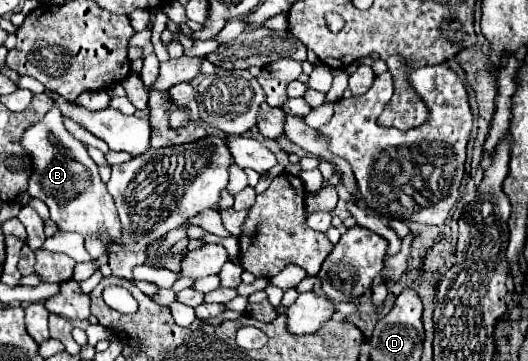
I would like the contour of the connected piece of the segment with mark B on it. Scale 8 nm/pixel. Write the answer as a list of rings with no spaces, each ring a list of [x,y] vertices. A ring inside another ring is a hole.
[[[52,107],[40,123],[30,127],[30,135],[40,143],[24,143],[26,151],[34,159],[34,173],[28,183],[28,193],[42,199],[50,209],[50,219],[58,225],[58,231],[80,233],[82,237],[98,237],[106,249],[110,241],[120,239],[122,223],[112,195],[100,181],[100,173],[92,157],[82,143],[68,143],[70,133],[62,125],[62,113]]]

